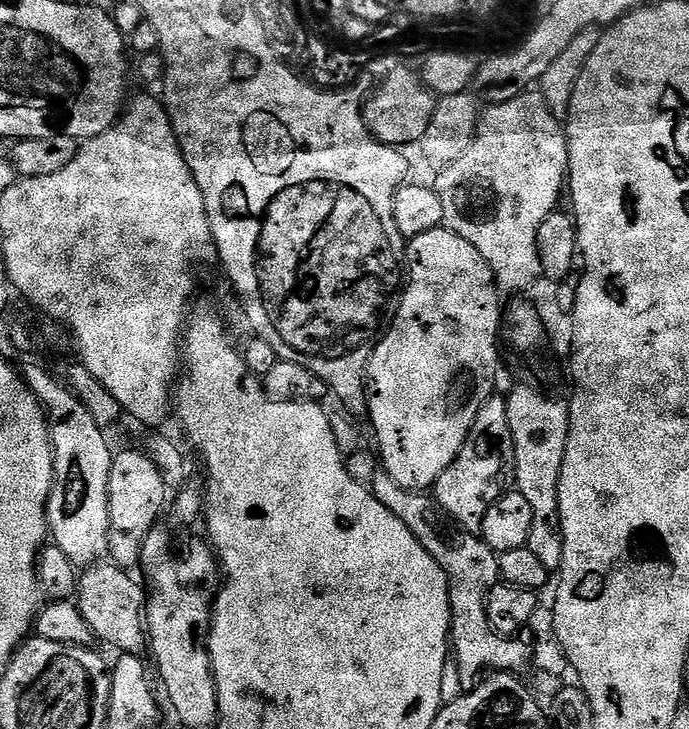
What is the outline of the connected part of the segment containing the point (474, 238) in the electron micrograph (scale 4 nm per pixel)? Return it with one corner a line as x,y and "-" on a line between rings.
528,90
520,95
524,96
516,96
513,100
504,100
501,104
494,105
489,112
487,109
481,115
480,123
476,126
476,136
470,142
466,154
462,154
462,158
458,158
452,164
443,165
439,169
440,177
434,182
434,189
442,202
443,227
466,238
466,242
470,242
470,246
474,246
474,250
478,250
478,254
482,254
482,258
486,258
496,279
496,290
505,297
516,296
519,292
528,292
532,287
535,289
541,283
544,267
538,254
538,230
542,230
542,222
546,222
548,215
557,211
559,191
565,186
568,174
568,133
565,125
556,119
539,91

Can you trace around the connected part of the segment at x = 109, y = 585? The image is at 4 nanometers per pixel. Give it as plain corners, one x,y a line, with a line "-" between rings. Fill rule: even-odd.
101,562
92,565
79,577
78,580
78,607
82,618
86,618
90,630
96,636
97,641
109,644
112,648
117,648
117,653
127,654
129,656
140,656
141,653
149,647
146,635
146,592
142,587
141,581
132,577
131,571
119,568
118,565
111,562

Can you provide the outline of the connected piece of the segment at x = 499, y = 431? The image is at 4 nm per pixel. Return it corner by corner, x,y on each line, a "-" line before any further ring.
494,394
478,410
474,426
466,438
464,448
450,462
448,469
441,474
434,485
434,499
444,509
449,521
455,522
464,531
479,534
486,510
498,502
514,484
514,442
508,421
508,402
503,395

